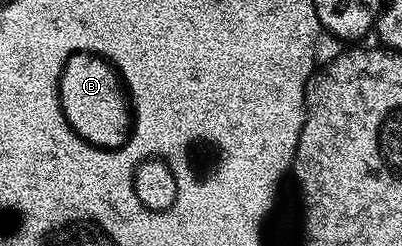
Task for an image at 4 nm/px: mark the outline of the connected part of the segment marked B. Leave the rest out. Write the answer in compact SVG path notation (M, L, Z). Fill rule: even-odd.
M73 53L68 59L66 59L65 69L61 72L61 109L65 112L67 123L74 129L74 131L85 141L90 141L91 144L96 145L98 149L117 149L129 140L131 132L131 101L127 96L127 90L123 84L123 78L120 72L118 72L110 62L106 61L104 57L97 56L96 53Z

